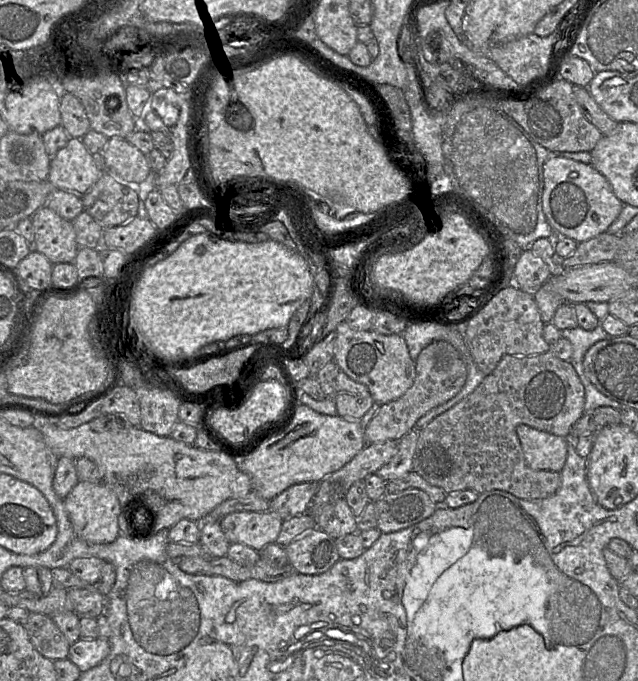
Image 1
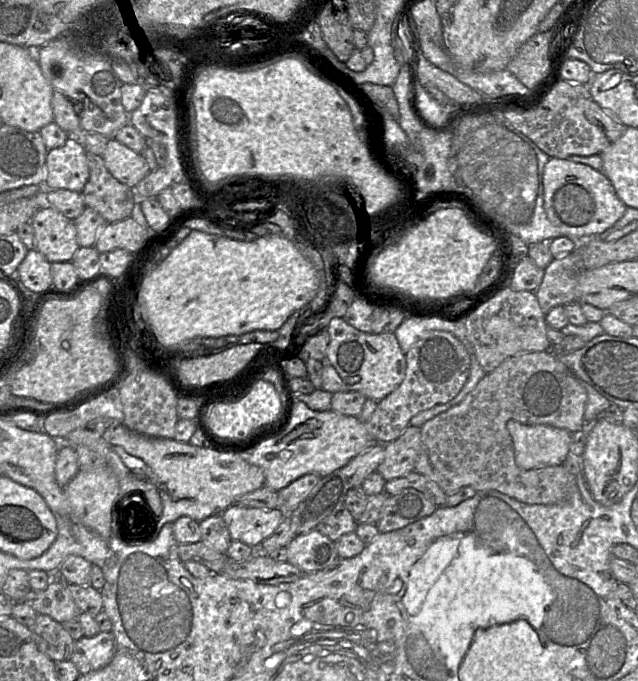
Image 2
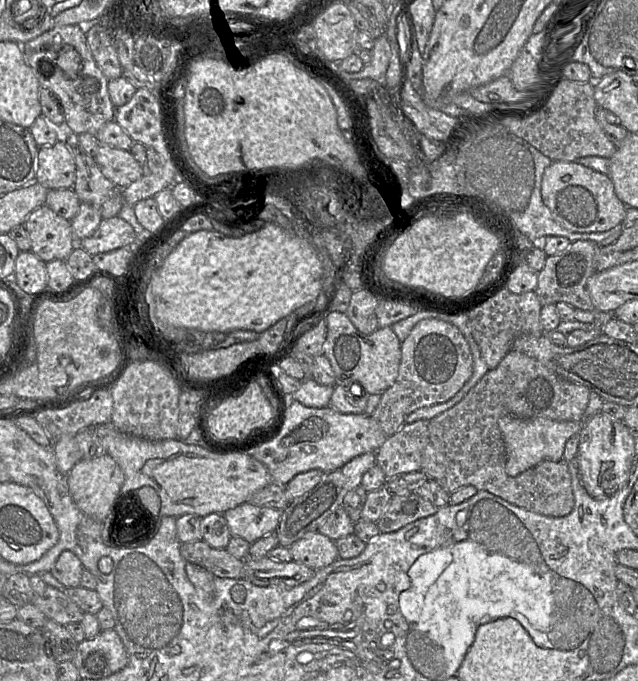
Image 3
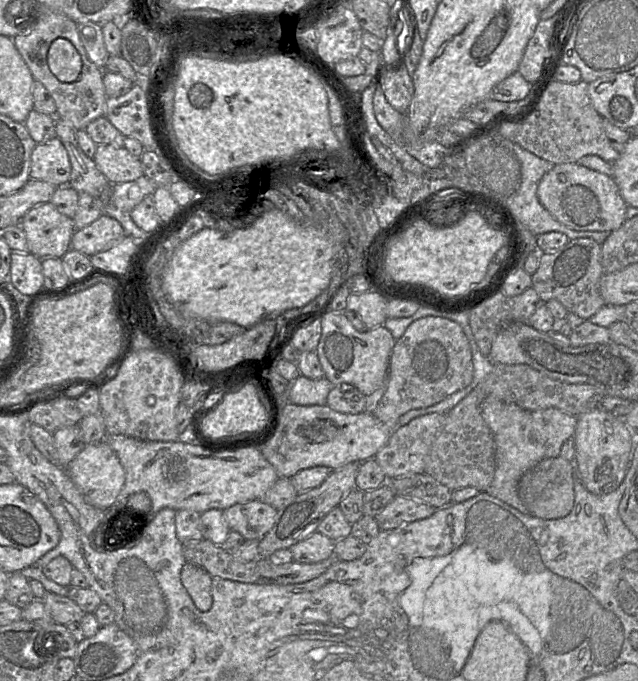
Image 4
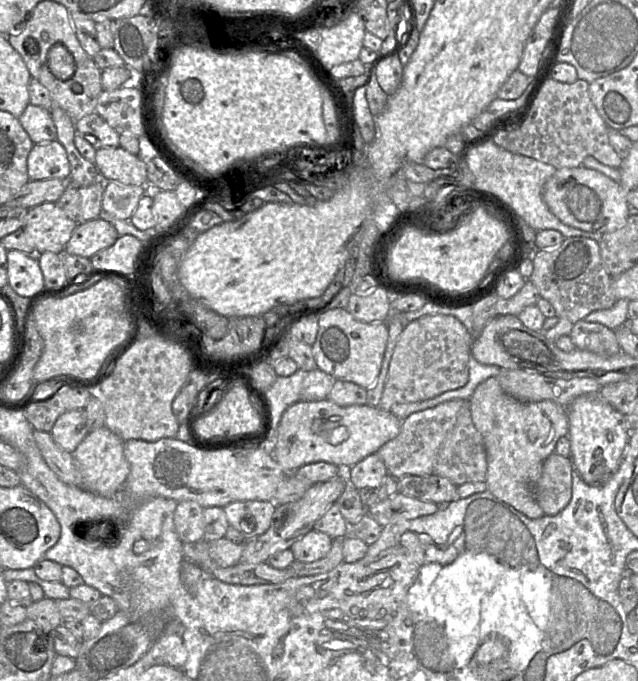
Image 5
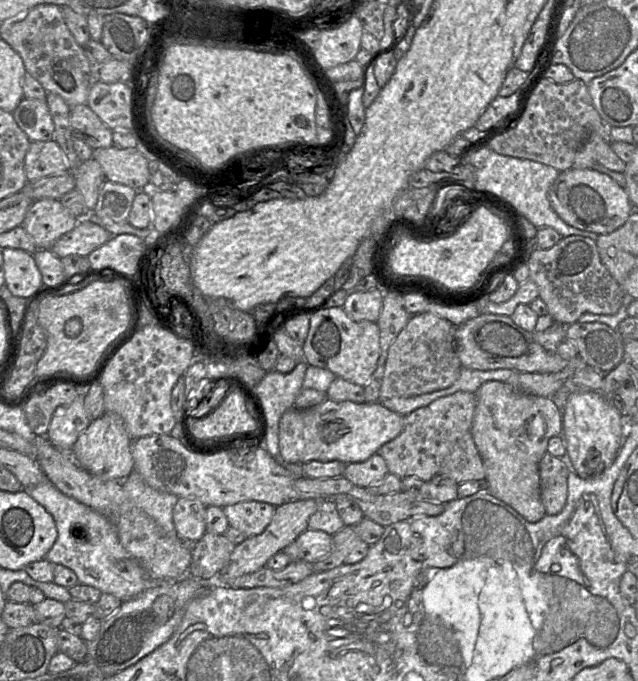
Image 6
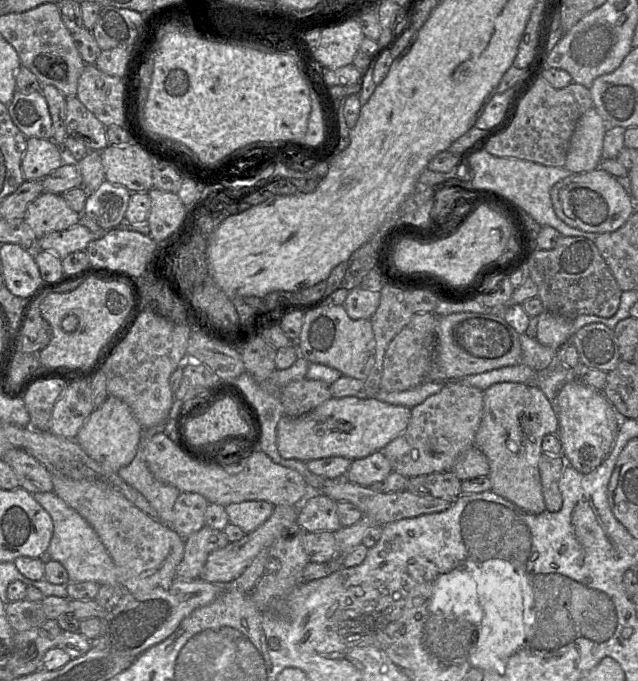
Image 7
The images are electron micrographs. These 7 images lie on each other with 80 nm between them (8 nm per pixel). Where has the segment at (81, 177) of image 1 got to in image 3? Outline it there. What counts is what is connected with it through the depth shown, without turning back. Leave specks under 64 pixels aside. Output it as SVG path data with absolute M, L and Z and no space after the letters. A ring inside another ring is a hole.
M61 132L61 139L55 144L38 149L36 181L48 190L56 190L72 189L75 179L75 160Z

